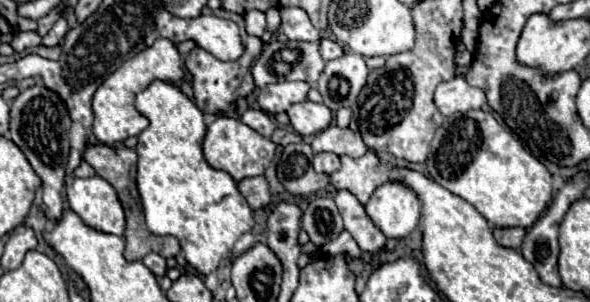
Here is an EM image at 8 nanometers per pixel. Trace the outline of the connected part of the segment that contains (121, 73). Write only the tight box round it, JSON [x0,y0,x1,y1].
[93,40,185,146]

